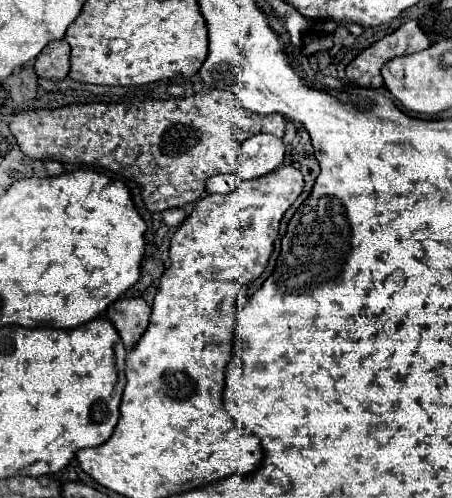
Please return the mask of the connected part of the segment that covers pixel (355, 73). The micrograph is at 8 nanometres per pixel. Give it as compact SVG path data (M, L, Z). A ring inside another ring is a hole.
M417 20L405 22L393 34L387 34L383 40L375 42L367 50L363 50L345 70L347 78L363 88L381 88L381 68L387 60L403 54L413 54L425 50L429 46L427 36L421 32Z

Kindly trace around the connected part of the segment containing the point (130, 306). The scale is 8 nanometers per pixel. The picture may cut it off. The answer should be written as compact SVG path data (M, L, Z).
M121 298L105 312L105 316L115 324L127 352L131 352L145 334L149 314L151 308L143 298Z

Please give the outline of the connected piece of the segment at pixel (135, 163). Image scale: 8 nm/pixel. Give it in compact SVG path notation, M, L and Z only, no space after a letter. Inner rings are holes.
M209 88L189 97L168 100L143 99L129 104L69 104L53 110L21 110L9 124L19 148L37 160L57 160L65 164L101 166L125 178L133 178L141 186L141 196L149 212L195 202L203 196L205 184L215 174L233 174L243 140L255 134L285 134L285 118L281 114L253 114L235 100L233 92Z

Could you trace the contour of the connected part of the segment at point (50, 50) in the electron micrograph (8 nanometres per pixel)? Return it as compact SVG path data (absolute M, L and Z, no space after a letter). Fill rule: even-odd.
M65 40L51 42L37 58L35 72L41 78L63 80L69 74L69 48Z

